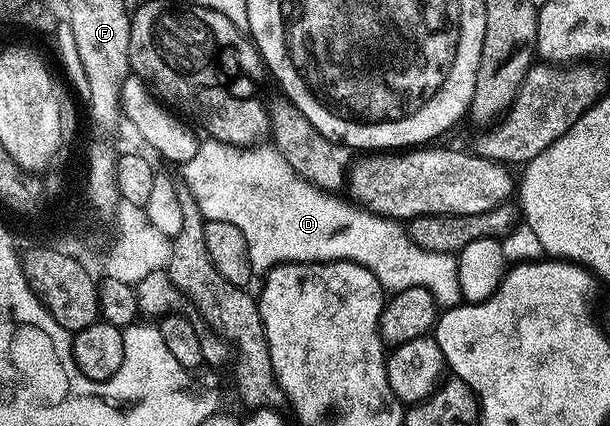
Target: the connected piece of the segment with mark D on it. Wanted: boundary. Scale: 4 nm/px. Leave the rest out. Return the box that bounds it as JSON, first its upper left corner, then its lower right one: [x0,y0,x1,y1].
[181,138,463,308]

